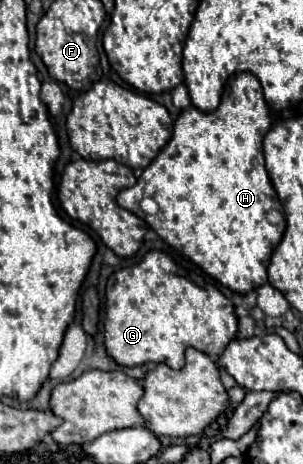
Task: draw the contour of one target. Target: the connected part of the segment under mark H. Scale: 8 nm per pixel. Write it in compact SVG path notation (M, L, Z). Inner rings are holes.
M249 72L235 74L229 78L221 104L215 112L205 114L195 106L189 106L179 114L167 146L143 170L137 184L121 190L117 196L117 204L143 218L165 244L237 294L247 294L253 288L267 284L269 258L285 232L283 206L273 190L263 160L263 136L267 134L269 126L271 112L261 94L261 84ZM143 198L153 198L157 202L159 212L155 216L149 216L141 210L139 204Z

